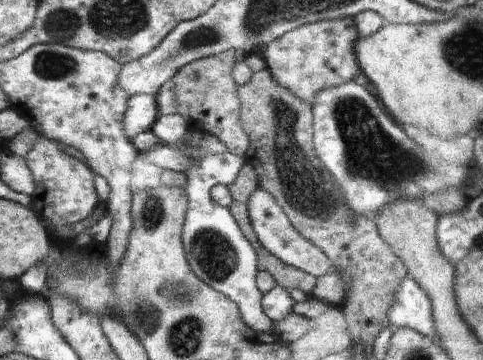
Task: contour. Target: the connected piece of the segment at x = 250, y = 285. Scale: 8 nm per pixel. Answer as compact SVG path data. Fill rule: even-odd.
M180 114L159 115L153 123L152 132L160 137L162 144L178 151L188 153L196 165L190 167L185 173L189 182L185 191L188 197L188 211L182 225L182 243L190 271L212 289L230 297L237 305L244 323L254 331L273 334L273 321L266 317L262 309L261 299L263 294L258 289L255 279L259 271L257 253L250 242L242 235L236 219L229 208L216 205L211 198L211 189L216 184L229 185L236 181L240 169L246 164L245 155L238 157L230 152L224 155L208 155L198 149L192 149L184 143L184 137L189 131L187 122Z

